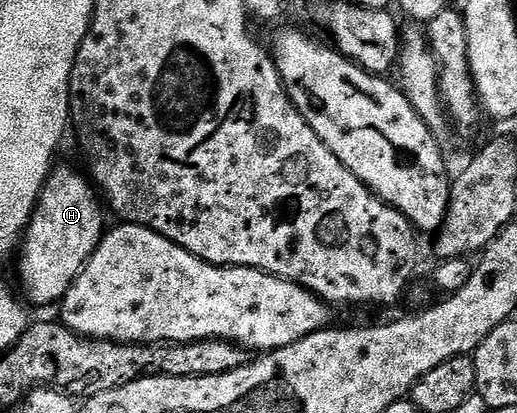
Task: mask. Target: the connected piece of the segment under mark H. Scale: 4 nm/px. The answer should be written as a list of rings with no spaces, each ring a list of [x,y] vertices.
[[[56,165],[47,175],[47,183],[44,184],[39,199],[35,201],[35,210],[31,213],[31,220],[27,223],[26,230],[23,231],[21,249],[17,254],[19,282],[23,285],[22,297],[35,306],[47,306],[50,302],[58,303],[67,293],[68,287],[75,282],[78,274],[82,272],[83,265],[91,258],[91,253],[99,247],[99,241],[103,239],[104,207],[101,205],[101,198],[96,187],[84,175],[83,178],[71,166]]]

